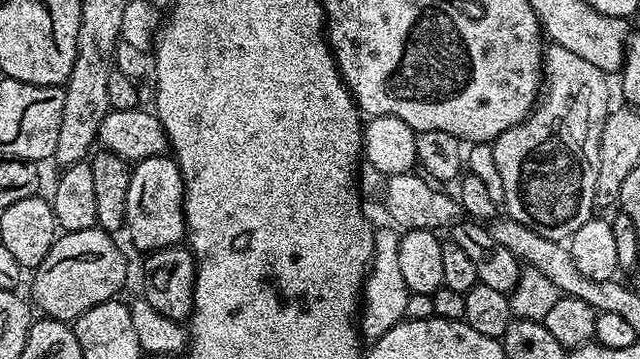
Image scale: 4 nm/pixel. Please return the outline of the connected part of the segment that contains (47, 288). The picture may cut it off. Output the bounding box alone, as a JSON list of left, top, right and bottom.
[32,227,130,321]

